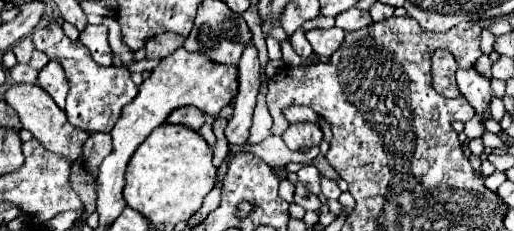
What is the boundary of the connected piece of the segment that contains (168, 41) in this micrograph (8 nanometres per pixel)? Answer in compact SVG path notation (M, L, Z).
M163 33L163 35L155 35L151 37L147 43L145 43L145 49L147 49L147 59L163 59L167 55L171 55L175 49L183 47L183 41L185 37L177 35L177 33Z

